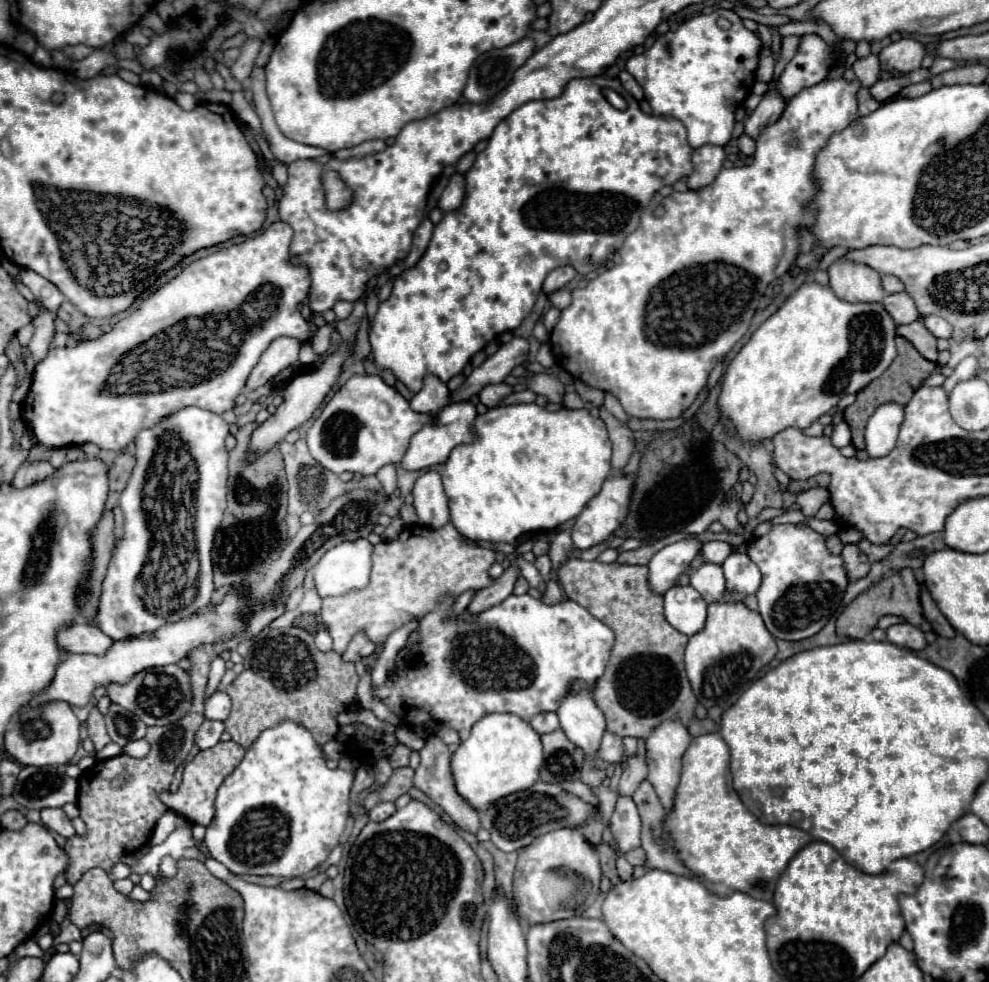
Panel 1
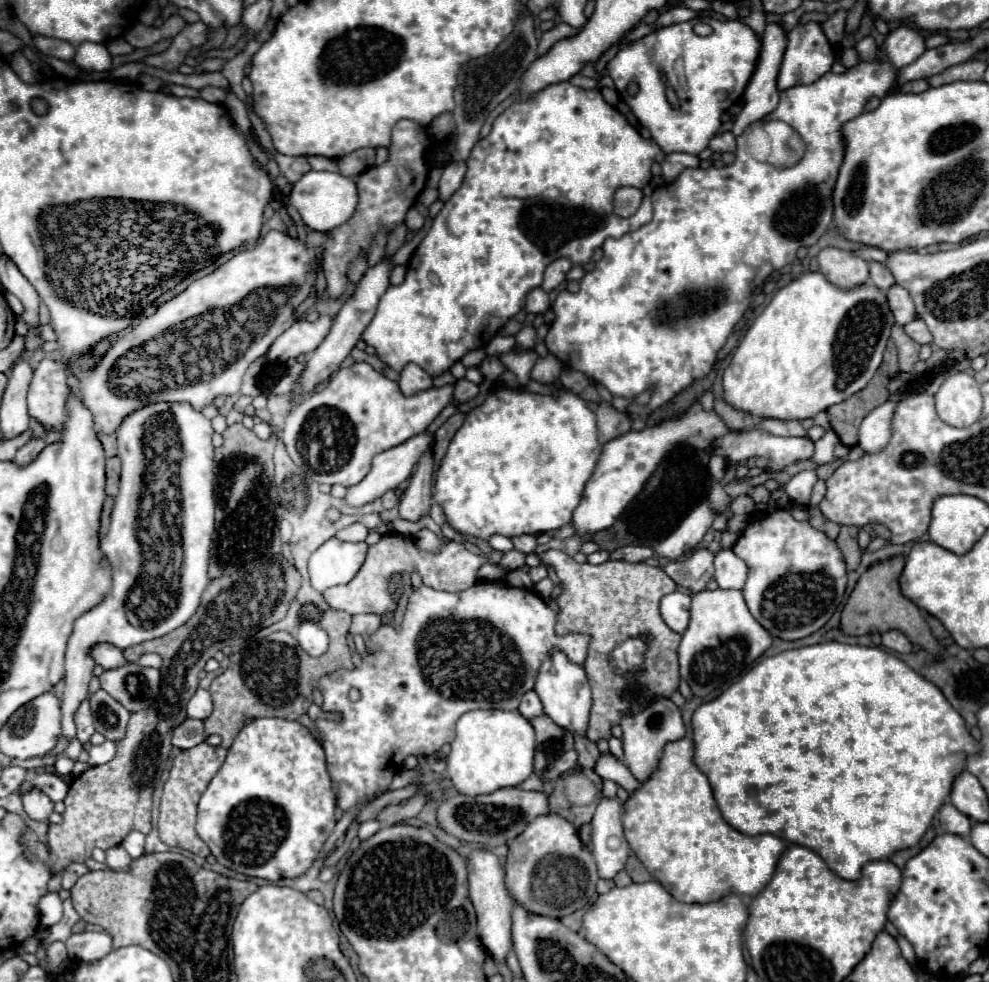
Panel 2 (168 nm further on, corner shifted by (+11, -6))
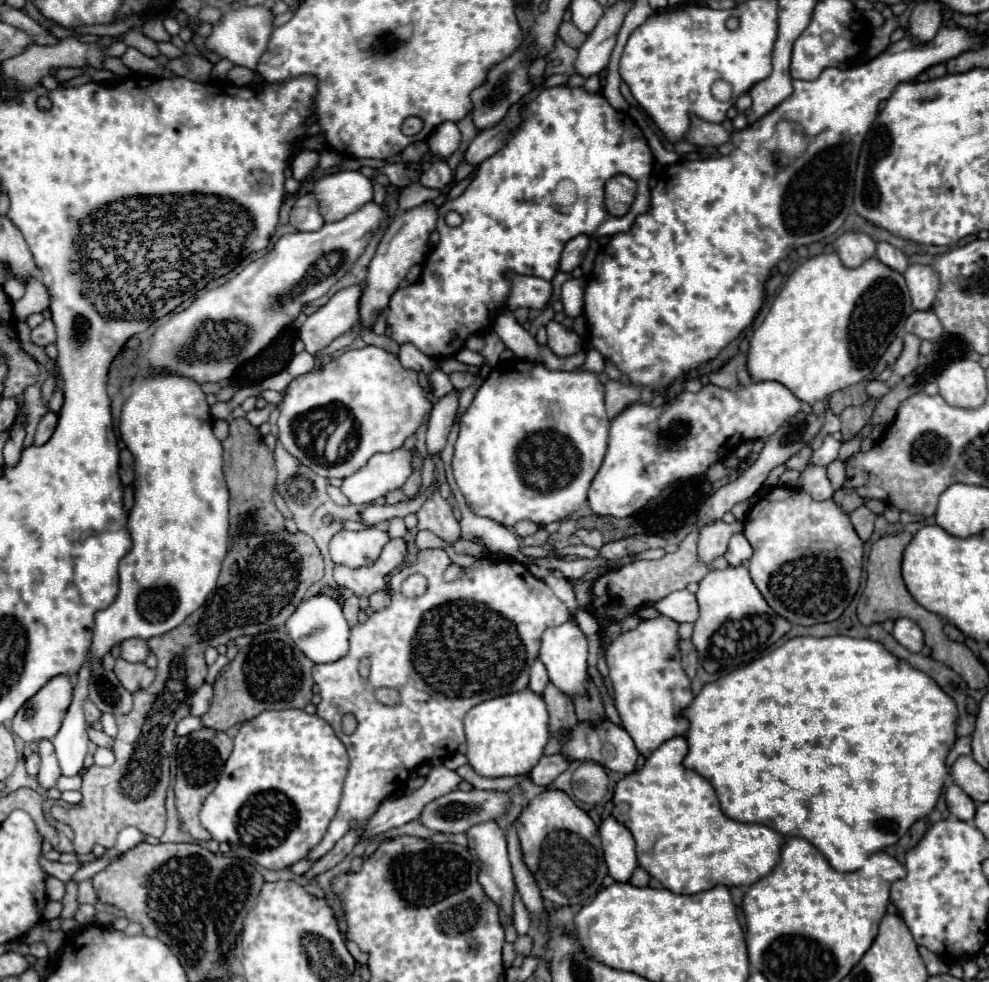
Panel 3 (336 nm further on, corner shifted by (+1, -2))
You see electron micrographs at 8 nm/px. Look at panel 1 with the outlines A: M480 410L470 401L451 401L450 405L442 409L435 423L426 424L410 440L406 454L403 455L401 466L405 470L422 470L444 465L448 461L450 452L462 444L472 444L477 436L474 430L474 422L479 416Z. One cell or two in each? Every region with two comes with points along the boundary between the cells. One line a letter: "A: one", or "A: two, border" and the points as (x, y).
A: one

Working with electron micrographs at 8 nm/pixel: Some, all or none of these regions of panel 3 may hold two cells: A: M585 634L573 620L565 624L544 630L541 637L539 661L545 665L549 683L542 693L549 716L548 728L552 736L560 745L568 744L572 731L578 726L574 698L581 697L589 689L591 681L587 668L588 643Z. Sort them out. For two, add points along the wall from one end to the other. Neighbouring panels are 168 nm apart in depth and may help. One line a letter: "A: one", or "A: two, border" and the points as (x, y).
A: two, border (549, 681), (561, 692), (573, 699)

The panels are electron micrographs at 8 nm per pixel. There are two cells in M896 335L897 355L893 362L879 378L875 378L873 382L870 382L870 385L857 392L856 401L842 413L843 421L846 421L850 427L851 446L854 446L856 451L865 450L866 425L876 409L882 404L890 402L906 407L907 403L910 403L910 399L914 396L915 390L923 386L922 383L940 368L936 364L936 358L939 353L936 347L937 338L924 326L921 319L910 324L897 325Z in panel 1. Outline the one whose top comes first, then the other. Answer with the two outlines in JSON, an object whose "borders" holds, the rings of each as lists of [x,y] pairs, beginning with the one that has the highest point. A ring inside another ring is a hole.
{"borders":[[[[918,319],[910,324],[897,325],[896,335],[901,336],[901,338],[906,338],[910,341],[915,350],[918,350],[920,355],[927,360],[936,362],[938,357],[938,348],[936,347],[937,338],[934,334],[930,333],[930,330],[924,326],[921,319]]],[[[897,336],[895,343],[897,346],[897,355],[890,366],[879,378],[875,378],[873,382],[870,382],[870,385],[865,386],[863,390],[857,392],[856,401],[842,413],[843,421],[846,421],[850,427],[851,446],[854,446],[856,451],[865,450],[866,425],[870,417],[874,415],[876,409],[882,406],[882,404],[890,402],[895,402],[902,407],[906,407],[907,403],[910,403],[910,399],[914,396],[915,390],[923,386],[922,383],[940,368],[936,364],[937,362],[923,358],[918,350],[915,350],[915,346],[906,340],[906,338]]]]}

